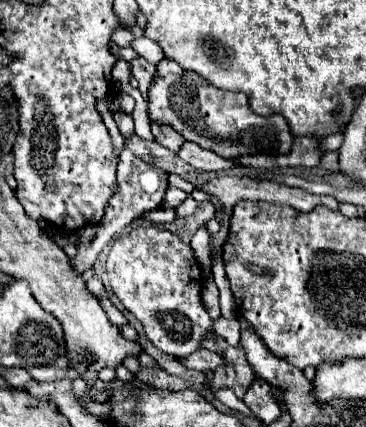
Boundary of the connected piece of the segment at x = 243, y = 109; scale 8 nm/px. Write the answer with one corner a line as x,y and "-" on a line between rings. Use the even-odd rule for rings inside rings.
162,60
162,64
158,64
158,74
148,92
148,112
152,122
176,128
186,140
214,150
222,158
242,154
288,154
292,146
292,132
284,116
260,116
252,112
244,92
228,92
206,84
200,74
180,68
174,60

